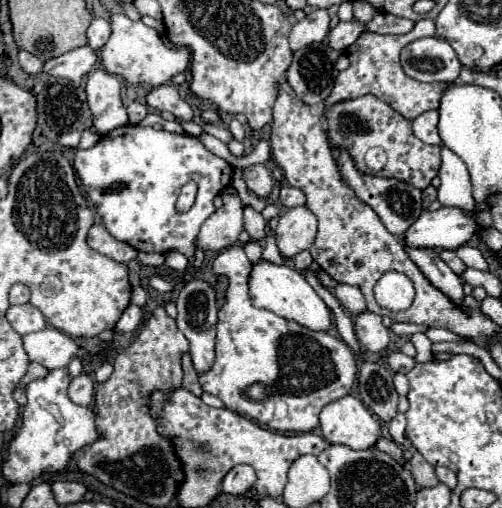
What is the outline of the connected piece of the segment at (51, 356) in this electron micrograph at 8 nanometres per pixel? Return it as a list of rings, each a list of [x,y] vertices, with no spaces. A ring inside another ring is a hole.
[[[54,327],[24,335],[22,343],[30,361],[38,361],[46,369],[66,367],[74,355],[86,357],[86,353],[76,345],[72,337]]]

